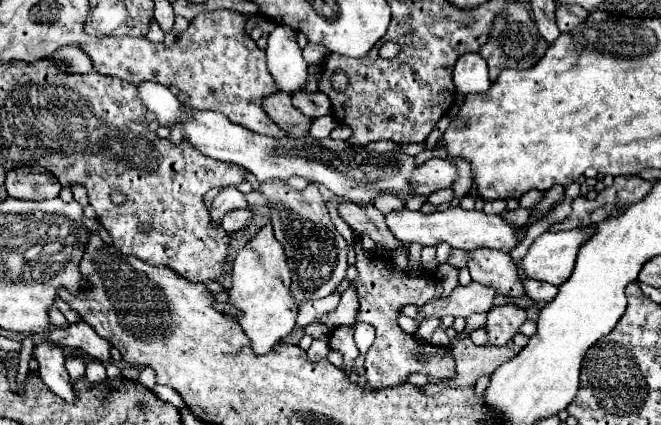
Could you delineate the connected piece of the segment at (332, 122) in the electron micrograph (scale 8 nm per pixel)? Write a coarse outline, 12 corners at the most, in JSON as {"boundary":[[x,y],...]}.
{"boundary":[[332,115],[318,117],[310,125],[314,139],[328,137],[338,121]]}

